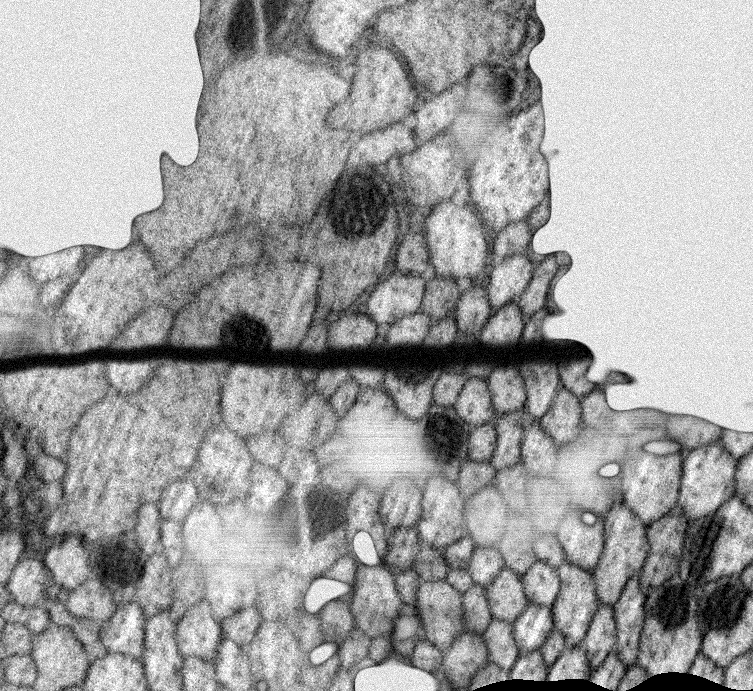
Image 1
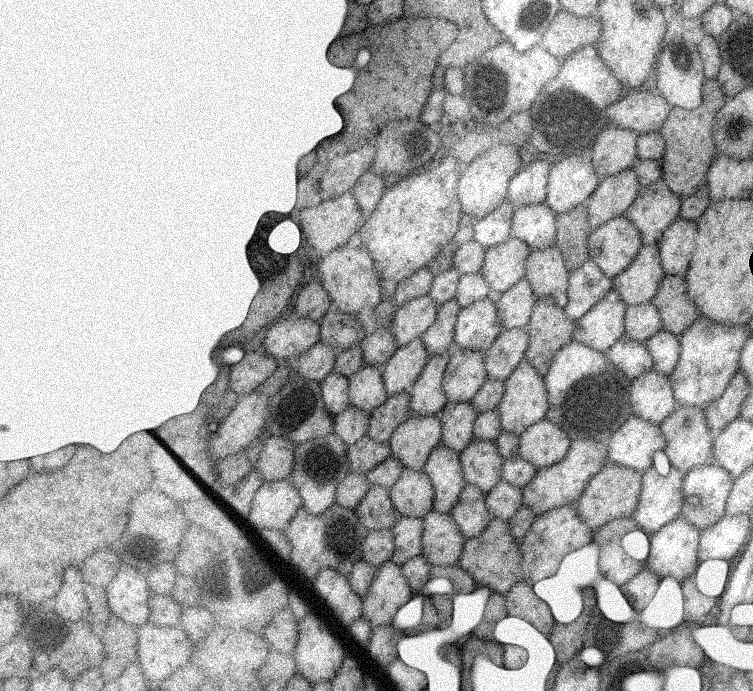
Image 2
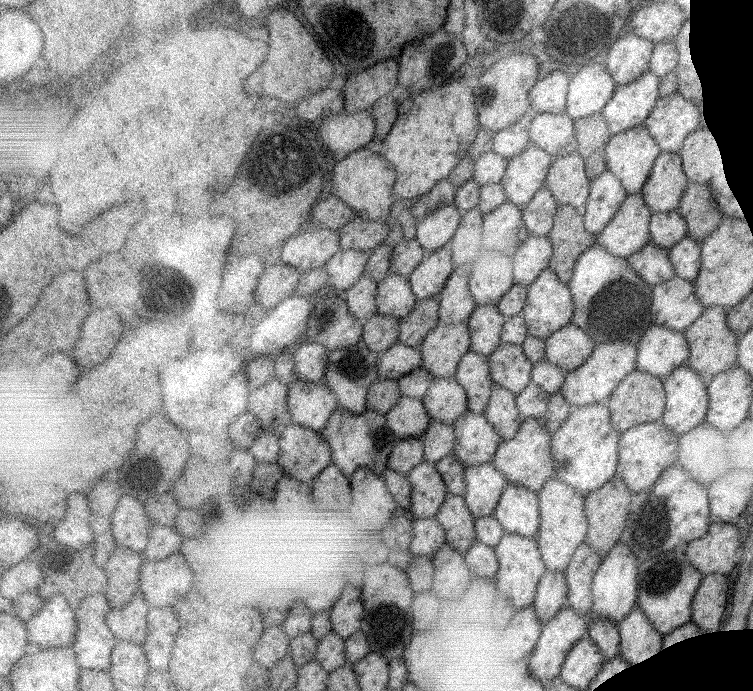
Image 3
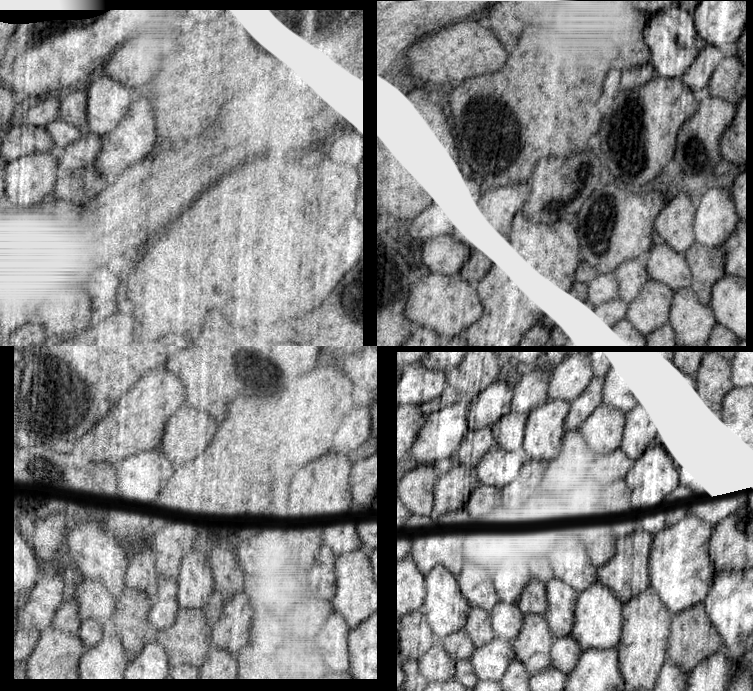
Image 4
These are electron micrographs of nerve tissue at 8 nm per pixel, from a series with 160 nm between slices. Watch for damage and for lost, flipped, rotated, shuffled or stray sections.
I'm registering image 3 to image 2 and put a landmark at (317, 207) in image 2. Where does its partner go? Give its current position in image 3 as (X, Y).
(337, 117)

